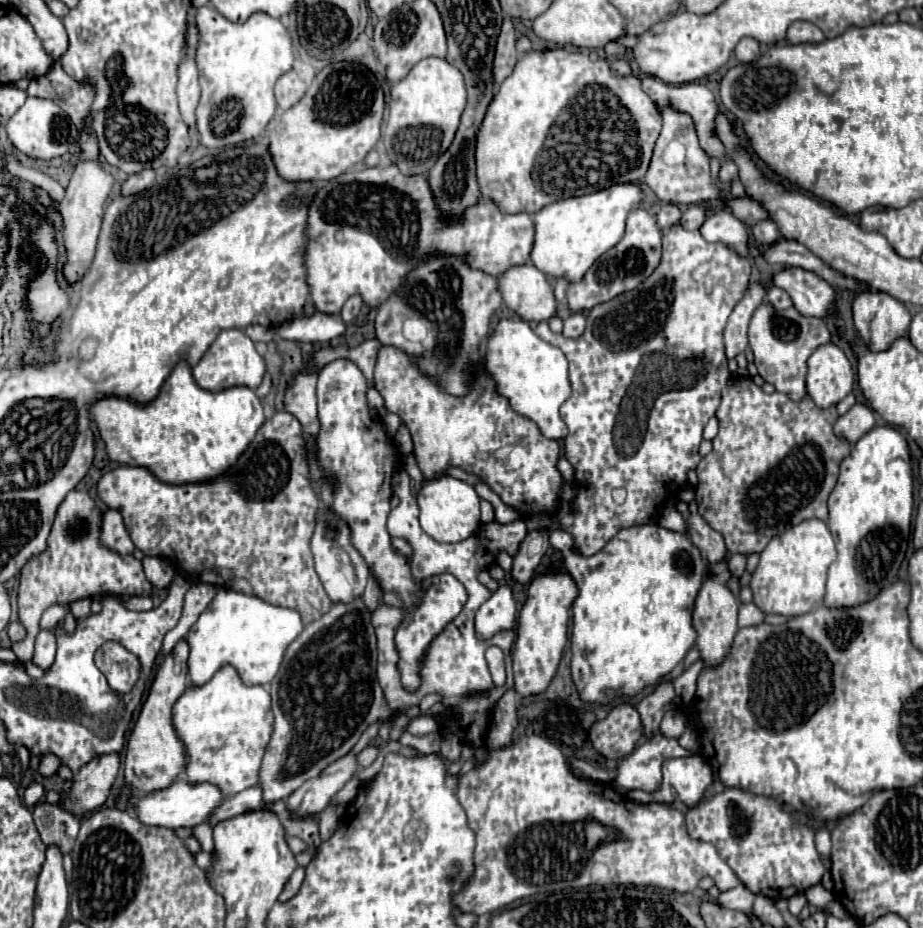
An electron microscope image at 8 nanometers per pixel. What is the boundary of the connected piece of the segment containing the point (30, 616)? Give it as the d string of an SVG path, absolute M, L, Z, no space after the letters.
M70 491L56 511L56 519L48 537L48 547L42 553L30 557L20 573L18 619L26 627L28 637L12 645L18 661L28 663L32 659L34 649L28 649L28 643L34 643L36 635L40 633L40 617L54 603L70 605L84 597L130 597L152 593L152 585L144 577L142 563L132 555L120 555L104 547L100 541L100 533L102 513L96 507L94 499L88 495L88 491Z

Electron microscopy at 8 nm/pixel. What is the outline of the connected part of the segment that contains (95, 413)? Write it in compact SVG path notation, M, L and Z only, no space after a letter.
M180 361L172 369L158 395L150 403L138 403L130 397L106 395L94 401L88 411L96 423L100 439L106 445L106 455L112 461L146 467L164 483L196 483L198 479L212 479L214 475L220 475L250 445L250 439L254 439L254 433L264 423L262 403L250 387L206 391L194 381L192 369L186 361Z

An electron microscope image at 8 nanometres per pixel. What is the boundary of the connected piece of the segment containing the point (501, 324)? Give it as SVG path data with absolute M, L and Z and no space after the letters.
M500 319L486 343L486 369L498 383L498 393L506 395L512 409L538 423L540 431L550 439L566 437L566 423L560 417L560 405L570 399L570 371L566 355L540 339L522 319Z

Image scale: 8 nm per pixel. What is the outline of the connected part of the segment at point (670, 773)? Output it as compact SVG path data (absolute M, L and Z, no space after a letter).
M682 757L682 759L666 759L662 763L662 787L656 793L642 790L628 792L628 797L639 803L674 803L674 805L694 805L702 799L704 789L712 783L714 775L710 765L700 757Z

